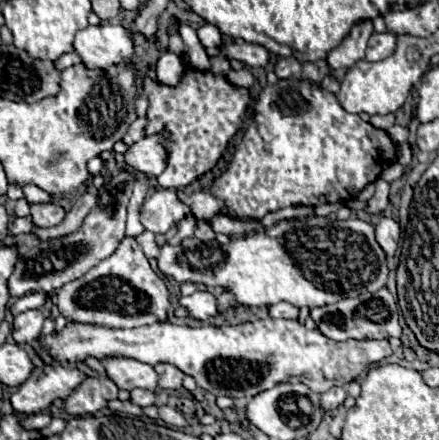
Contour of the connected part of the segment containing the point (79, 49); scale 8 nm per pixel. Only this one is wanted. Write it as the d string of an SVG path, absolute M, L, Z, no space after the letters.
M99 24L79 30L75 34L73 48L85 68L107 70L133 54L133 40L131 32L123 26Z

